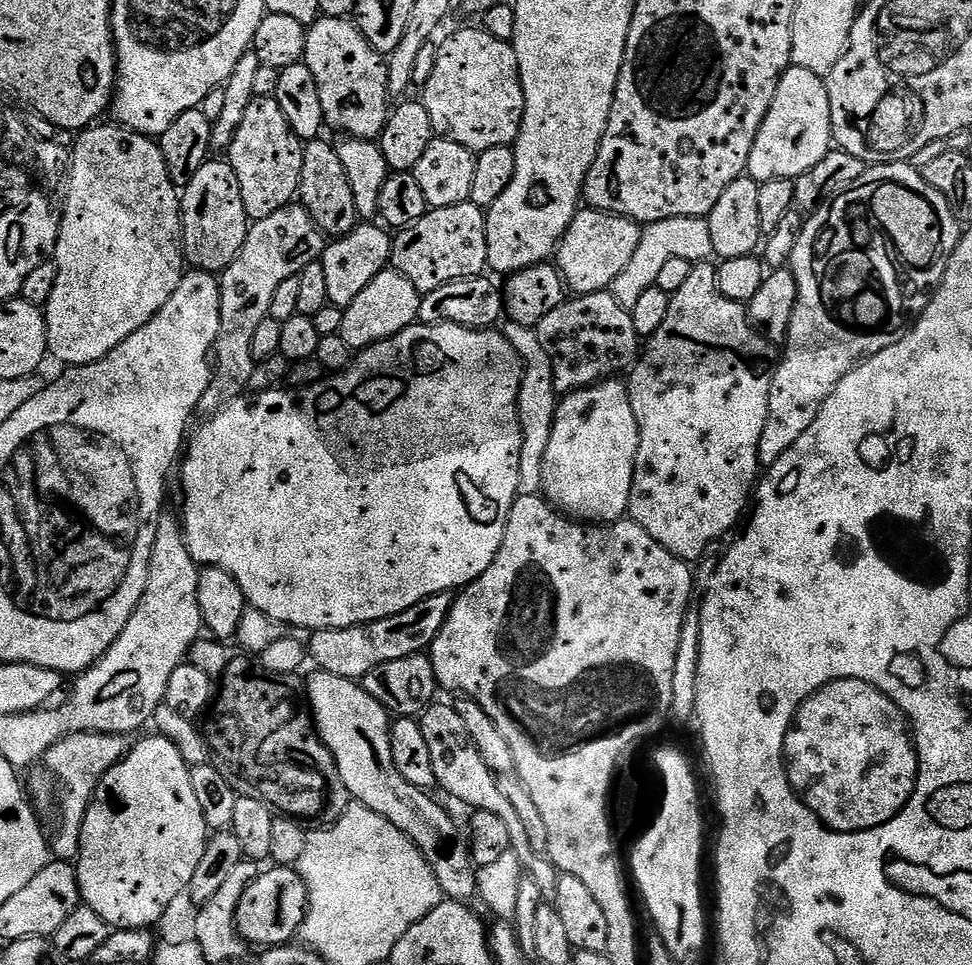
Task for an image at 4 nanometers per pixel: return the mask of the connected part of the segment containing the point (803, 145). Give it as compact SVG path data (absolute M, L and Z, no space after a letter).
M788 67L778 82L778 90L774 90L774 102L770 102L770 110L758 130L758 138L754 138L754 150L750 150L747 175L759 185L771 180L795 182L802 174L814 170L814 166L818 166L818 162L822 162L822 158L826 158L826 154L833 151L833 148L830 98L825 77L810 70Z

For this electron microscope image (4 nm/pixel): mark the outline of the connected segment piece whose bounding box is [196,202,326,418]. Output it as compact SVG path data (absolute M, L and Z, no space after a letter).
M293 202L282 210L270 214L270 218L255 221L249 227L248 237L242 250L230 262L230 266L219 273L220 321L218 338L214 349L214 371L212 381L202 394L196 412L207 418L220 412L249 391L250 374L254 374L256 360L250 354L254 334L263 320L269 319L268 311L274 293L286 278L300 275L310 262L324 255L326 237L310 218L303 204Z

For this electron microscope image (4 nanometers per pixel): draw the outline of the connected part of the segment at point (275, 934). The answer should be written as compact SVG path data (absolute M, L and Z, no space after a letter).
M272 866L269 872L261 871L246 886L236 911L236 929L245 945L264 944L263 946L288 946L297 939L301 926L308 913L308 882L292 866Z

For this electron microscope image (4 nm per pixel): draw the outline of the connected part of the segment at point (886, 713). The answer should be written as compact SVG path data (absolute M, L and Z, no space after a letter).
M833 676L823 684L818 684L802 702L798 702L792 715L788 717L788 723L777 740L781 752L782 770L784 772L784 784L788 784L788 792L792 792L792 800L804 808L804 812L814 814L824 824L824 832L832 832L832 836L868 836L868 832L880 832L880 828L888 828L888 824L896 824L908 808L912 808L914 790L920 773L920 755L916 749L916 737L912 730L912 722L908 718L908 708L892 696L880 684L872 684L872 680L864 680L864 676Z

